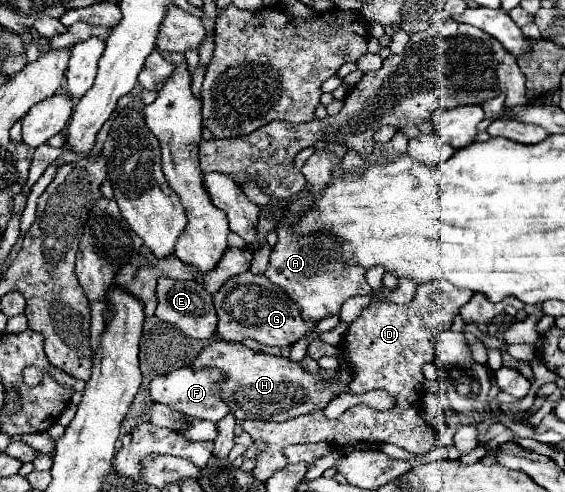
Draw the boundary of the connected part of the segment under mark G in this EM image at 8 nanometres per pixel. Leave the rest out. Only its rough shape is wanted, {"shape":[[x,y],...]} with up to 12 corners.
{"shape":[[251,271],[213,295],[217,335],[289,347],[315,327]]}

